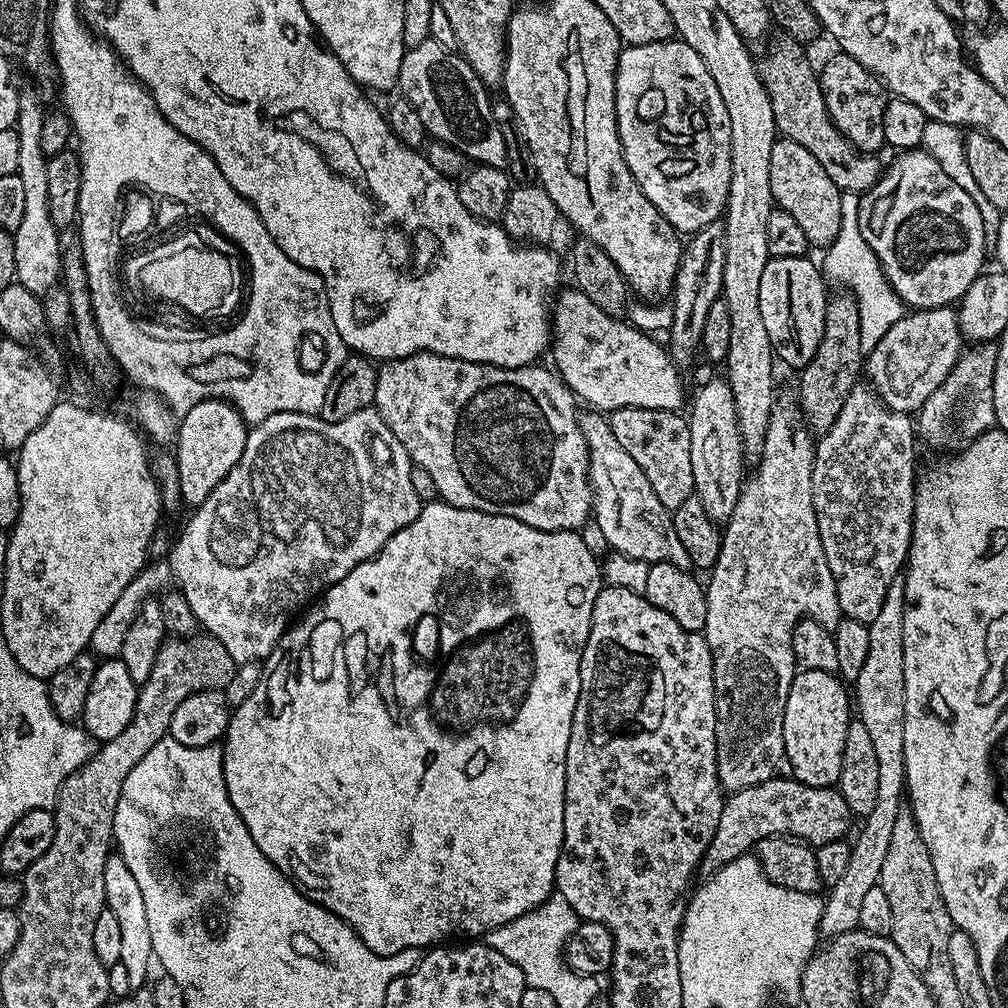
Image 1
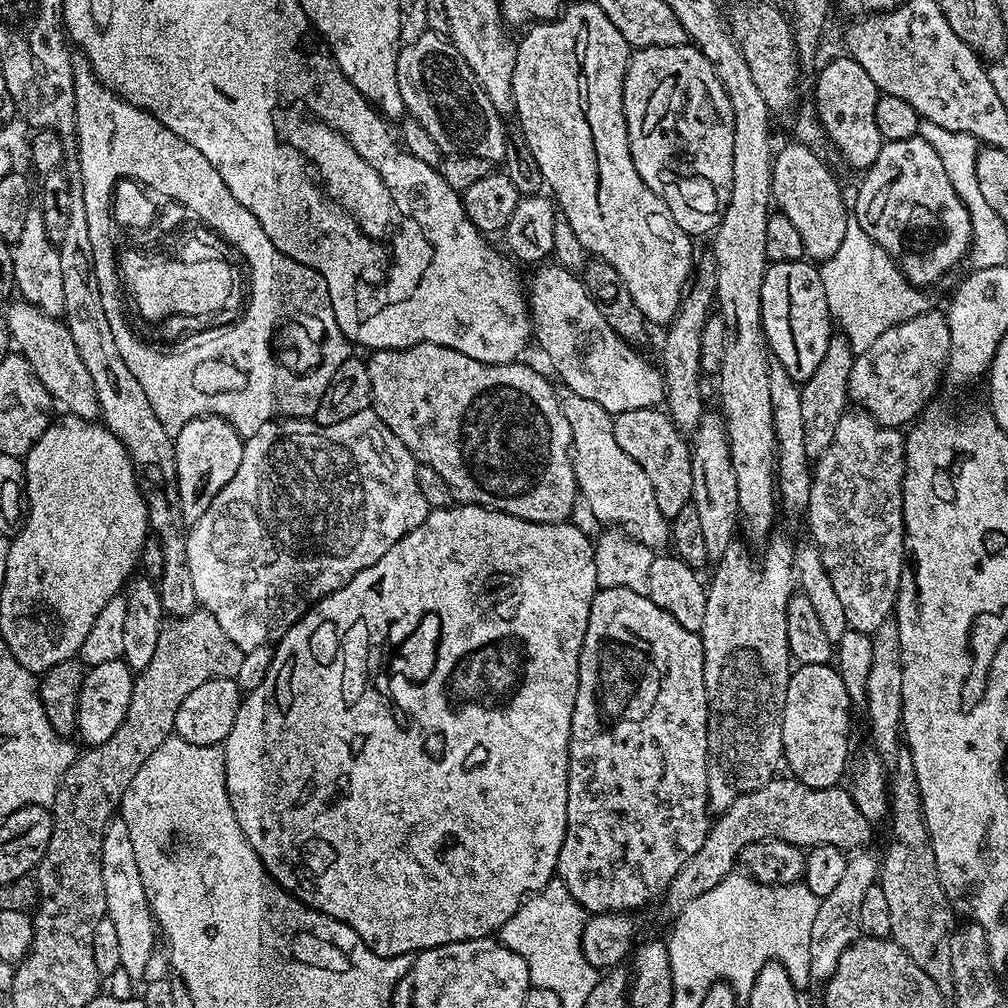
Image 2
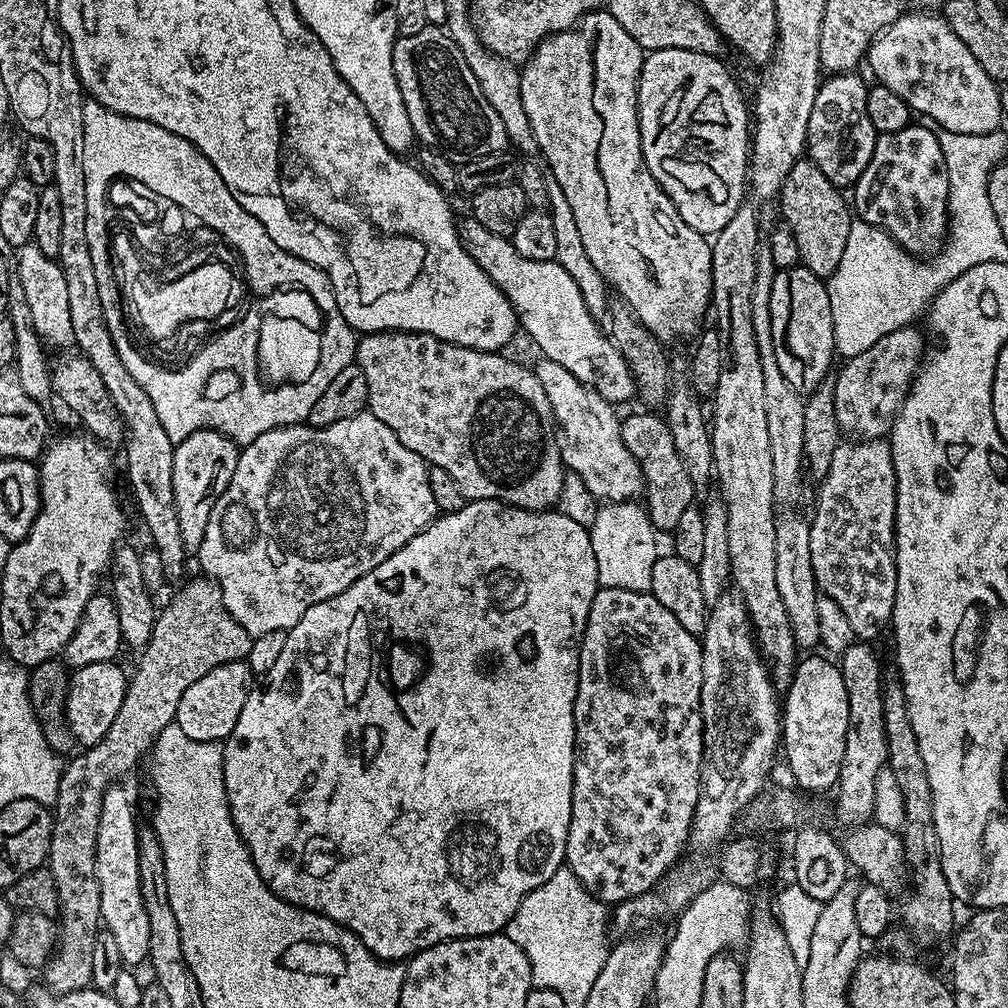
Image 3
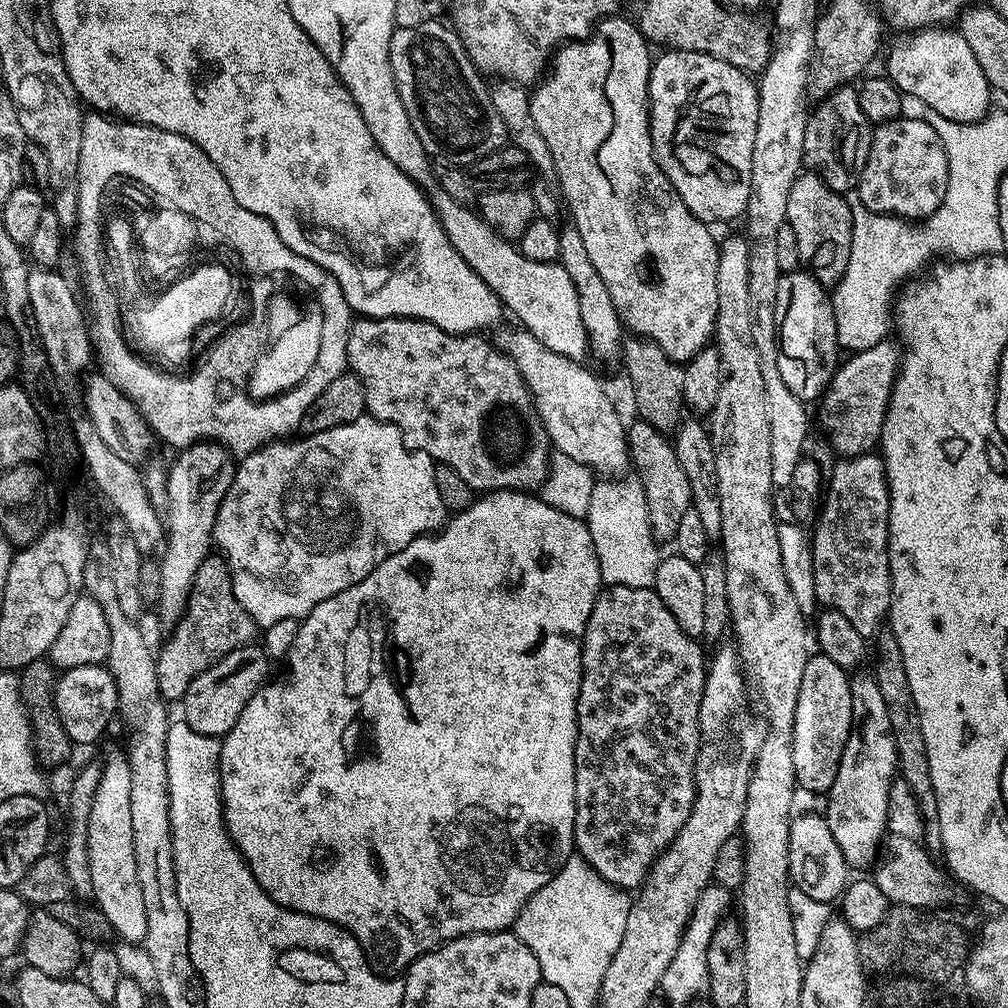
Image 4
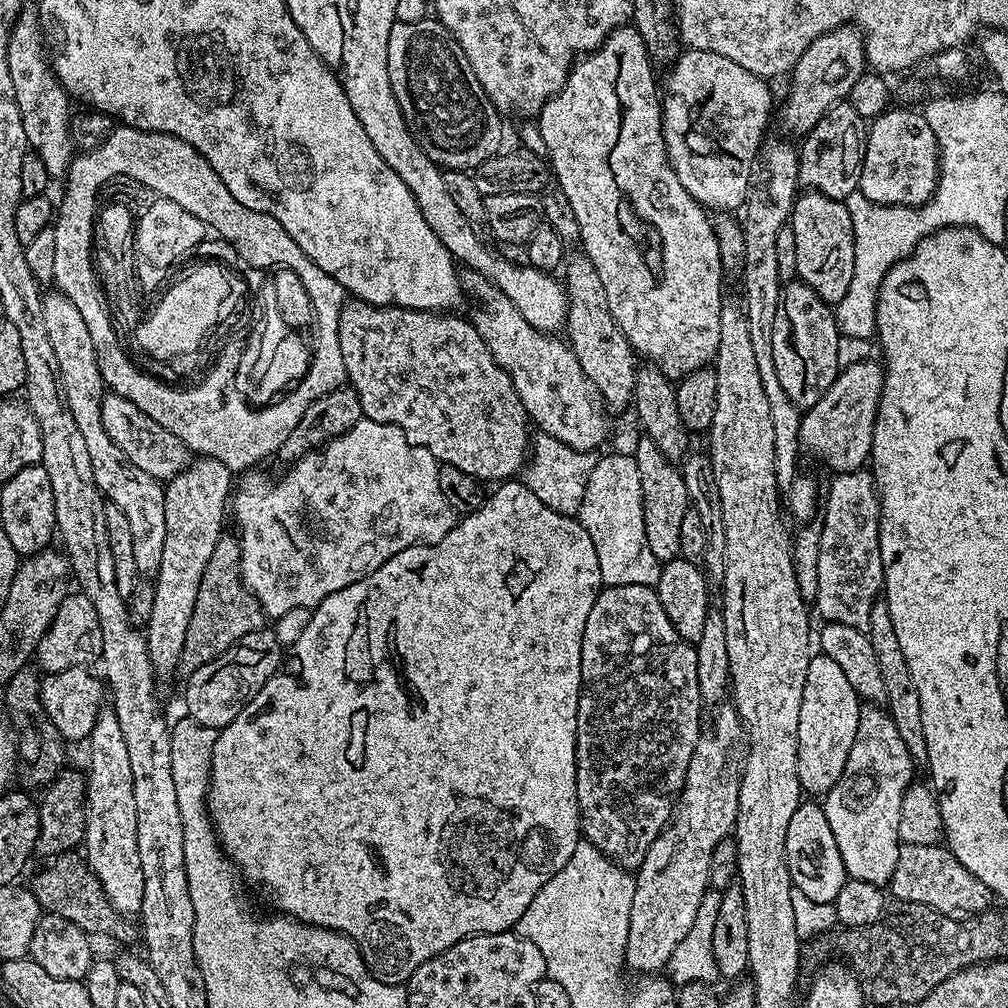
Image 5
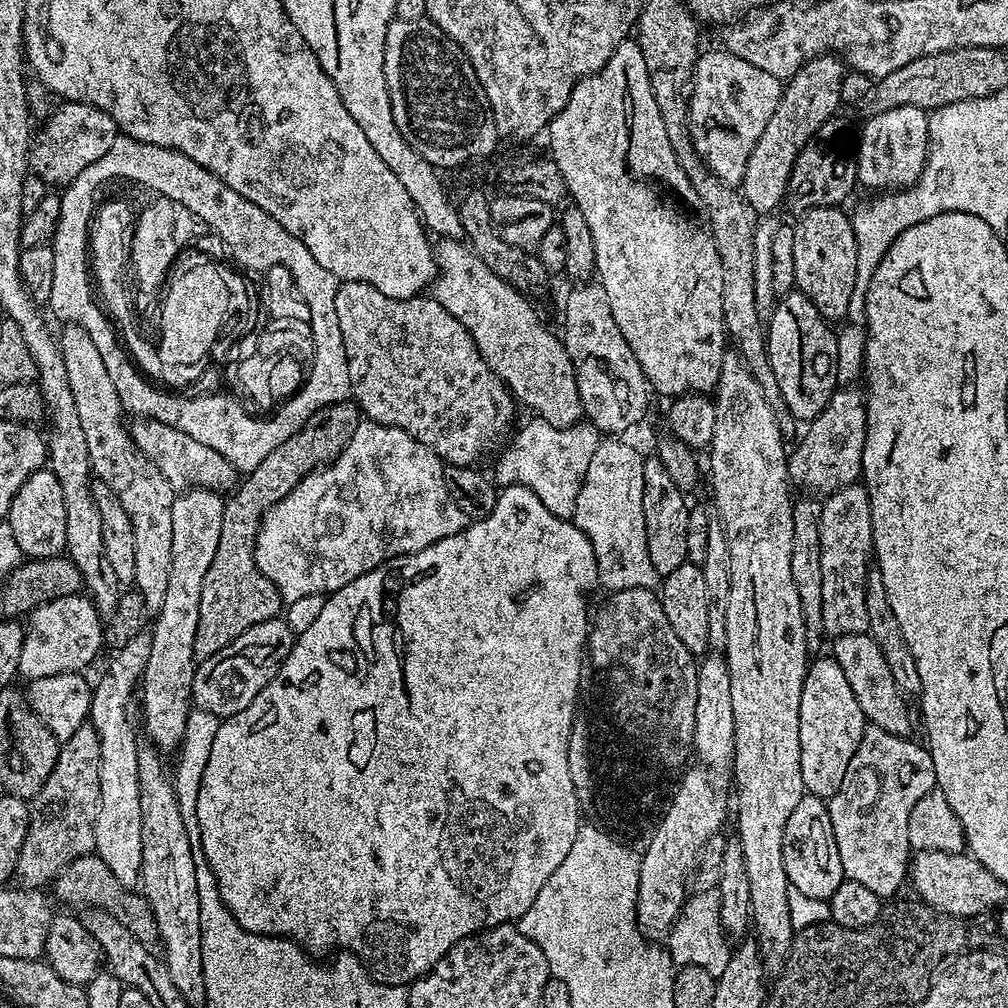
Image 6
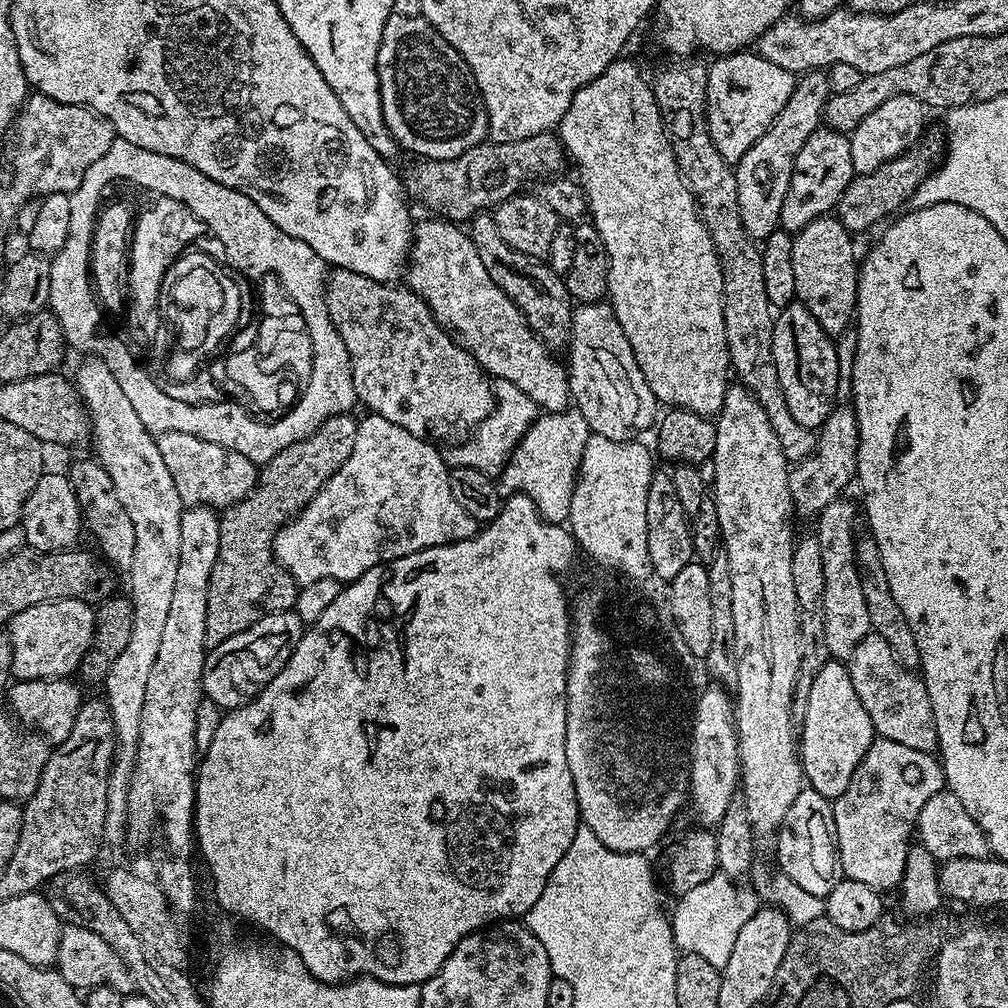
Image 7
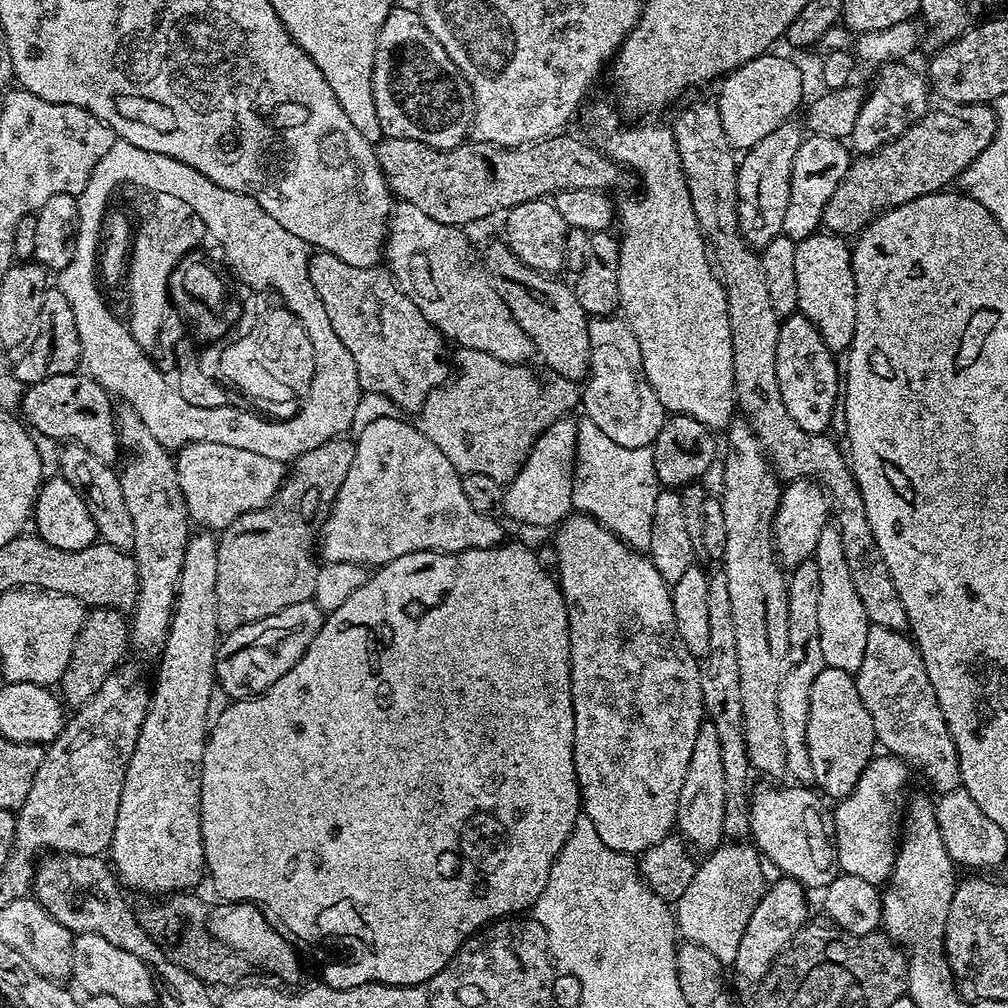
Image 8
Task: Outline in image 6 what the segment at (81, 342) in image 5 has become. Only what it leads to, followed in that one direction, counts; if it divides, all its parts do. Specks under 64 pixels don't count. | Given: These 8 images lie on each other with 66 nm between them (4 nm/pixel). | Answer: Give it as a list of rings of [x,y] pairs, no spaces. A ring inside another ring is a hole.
[[[71,322],[63,325],[64,329],[58,332],[58,343],[60,345],[60,353],[66,362],[66,378],[70,378],[70,391],[74,393],[74,406],[78,406],[78,418],[82,421],[82,431],[86,433],[86,450],[90,450],[90,462],[92,463],[92,471],[95,479],[106,482],[106,486],[110,486],[110,490],[114,490],[114,494],[118,494],[118,502],[122,502],[122,510],[126,510],[127,516],[130,517],[130,526],[134,526],[134,543],[135,543],[135,561],[134,561],[134,588],[142,594],[142,598],[146,602],[146,610],[150,614],[154,614],[162,606],[164,595],[166,595],[166,585],[170,579],[170,546],[174,546],[174,518],[172,517],[172,502],[174,499],[174,490],[170,486],[170,482],[166,482],[166,478],[162,478],[162,470],[158,470],[158,466],[154,466],[154,462],[150,462],[136,448],[136,444],[132,440],[132,434],[129,425],[124,424],[124,416],[126,417],[126,409],[118,398],[118,390],[114,390],[114,382],[110,379],[110,373],[106,371],[106,362],[102,362],[102,354],[98,354],[98,346],[94,346],[90,334],[86,334],[86,330],[82,330],[82,326]]]

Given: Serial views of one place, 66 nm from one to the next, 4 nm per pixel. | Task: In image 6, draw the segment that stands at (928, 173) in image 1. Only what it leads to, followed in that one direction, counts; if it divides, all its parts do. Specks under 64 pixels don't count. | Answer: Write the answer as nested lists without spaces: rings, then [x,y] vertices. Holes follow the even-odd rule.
[[[914,106],[886,110],[865,119],[860,145],[854,148],[856,178],[861,185],[878,190],[907,190],[920,180],[928,160],[928,112]]]

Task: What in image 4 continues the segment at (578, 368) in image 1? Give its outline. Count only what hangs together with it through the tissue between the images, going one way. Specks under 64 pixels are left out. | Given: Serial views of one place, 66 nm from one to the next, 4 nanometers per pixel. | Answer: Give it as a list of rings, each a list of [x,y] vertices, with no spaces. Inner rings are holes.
[[[437,187],[436,192],[427,193],[434,214],[450,238],[450,246],[462,254],[462,262],[470,266],[494,290],[505,309],[508,308],[520,319],[519,327],[529,332],[542,346],[550,346],[554,354],[562,354],[571,360],[583,361],[589,355],[586,330],[578,310],[578,294],[574,294],[574,282],[560,263],[530,262],[521,254],[513,241],[503,240],[479,214],[468,216],[468,204],[454,203],[446,190]]]

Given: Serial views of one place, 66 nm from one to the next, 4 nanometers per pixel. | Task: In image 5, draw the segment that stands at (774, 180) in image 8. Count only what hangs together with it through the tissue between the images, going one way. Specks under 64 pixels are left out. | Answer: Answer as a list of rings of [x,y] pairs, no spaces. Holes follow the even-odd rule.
[[[843,24],[840,28],[822,34],[822,38],[814,38],[807,50],[798,58],[790,73],[792,85],[788,88],[788,97],[784,105],[779,105],[780,124],[797,138],[803,137],[820,121],[834,105],[847,101],[850,86],[858,82],[858,78],[866,70],[864,58],[864,33],[859,28]]]

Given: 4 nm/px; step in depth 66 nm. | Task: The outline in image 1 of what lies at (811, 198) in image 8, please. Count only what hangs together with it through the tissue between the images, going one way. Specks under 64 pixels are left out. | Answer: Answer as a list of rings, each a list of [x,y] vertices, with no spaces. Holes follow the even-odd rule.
[[[835,54],[819,69],[820,89],[826,102],[826,110],[842,130],[842,134],[860,152],[879,153],[885,147],[882,134],[882,114],[886,110],[890,96],[880,79],[862,62],[854,62],[854,58],[843,54]]]

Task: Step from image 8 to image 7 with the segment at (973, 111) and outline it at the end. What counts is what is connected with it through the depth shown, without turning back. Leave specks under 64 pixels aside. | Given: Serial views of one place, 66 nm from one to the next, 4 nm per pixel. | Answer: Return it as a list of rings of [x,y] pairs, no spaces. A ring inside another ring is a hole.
[[[909,150],[897,160],[886,162],[881,168],[865,176],[853,176],[850,186],[846,186],[842,198],[834,209],[836,219],[842,222],[842,226],[846,226],[848,232],[853,234],[864,232],[867,228],[874,227],[883,216],[891,217],[899,213],[911,201],[912,195],[916,193],[918,186],[928,177],[930,171],[927,158],[916,151]]]

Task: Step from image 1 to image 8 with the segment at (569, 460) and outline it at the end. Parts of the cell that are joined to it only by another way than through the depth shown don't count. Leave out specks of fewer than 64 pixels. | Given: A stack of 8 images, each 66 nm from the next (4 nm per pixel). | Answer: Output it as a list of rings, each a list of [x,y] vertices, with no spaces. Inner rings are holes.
[[[313,251],[308,258],[310,282],[314,290],[318,290],[318,298],[326,306],[326,314],[330,317],[330,326],[334,326],[334,334],[342,341],[342,346],[350,350],[350,358],[354,358],[354,366],[358,366],[358,382],[364,392],[382,394],[391,400],[397,409],[415,413],[424,405],[424,399],[435,388],[445,383],[450,376],[450,364],[444,361],[446,341],[430,322],[426,322],[422,310],[402,294],[395,280],[383,267],[373,266],[359,268],[342,262],[329,252]]]

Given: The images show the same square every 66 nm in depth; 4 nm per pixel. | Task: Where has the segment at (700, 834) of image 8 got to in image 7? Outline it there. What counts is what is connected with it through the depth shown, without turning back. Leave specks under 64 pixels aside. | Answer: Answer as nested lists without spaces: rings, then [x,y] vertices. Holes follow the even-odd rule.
[[[710,684],[698,698],[692,714],[692,734],[688,738],[687,793],[688,804],[702,826],[719,824],[729,806],[730,798],[736,794],[739,783],[739,756],[735,728],[734,704],[731,695],[721,685]]]

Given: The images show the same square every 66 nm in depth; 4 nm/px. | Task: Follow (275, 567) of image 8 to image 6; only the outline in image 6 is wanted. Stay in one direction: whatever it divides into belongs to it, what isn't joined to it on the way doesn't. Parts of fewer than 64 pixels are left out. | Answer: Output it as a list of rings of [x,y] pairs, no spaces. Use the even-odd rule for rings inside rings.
[[[352,402],[319,408],[293,436],[278,446],[278,450],[258,462],[256,469],[247,473],[239,487],[225,499],[218,550],[214,550],[214,562],[210,562],[206,578],[202,578],[202,602],[198,602],[198,634],[194,634],[194,650],[200,660],[230,646],[230,642],[234,642],[238,634],[246,634],[250,626],[258,626],[258,622],[274,620],[281,615],[280,592],[270,578],[261,574],[252,557],[256,536],[260,533],[260,519],[278,501],[286,498],[286,494],[290,494],[309,472],[336,460],[350,438],[354,438],[354,430],[358,430],[361,419],[360,409]]]

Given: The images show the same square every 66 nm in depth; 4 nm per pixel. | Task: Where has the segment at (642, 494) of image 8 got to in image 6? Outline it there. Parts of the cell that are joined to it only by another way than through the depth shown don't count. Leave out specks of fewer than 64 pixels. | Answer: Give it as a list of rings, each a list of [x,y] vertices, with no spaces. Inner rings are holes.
[[[620,438],[601,439],[586,478],[582,478],[582,490],[578,490],[578,506],[574,506],[572,521],[589,538],[598,562],[598,582],[609,587],[646,587],[655,589],[660,582],[650,552],[646,550],[645,515],[642,514],[642,470],[645,457],[632,444],[623,444]]]

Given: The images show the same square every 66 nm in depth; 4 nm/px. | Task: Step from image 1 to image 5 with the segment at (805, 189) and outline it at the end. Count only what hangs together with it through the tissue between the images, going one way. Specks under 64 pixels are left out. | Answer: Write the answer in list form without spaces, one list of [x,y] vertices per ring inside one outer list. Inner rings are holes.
[[[805,191],[797,195],[790,223],[794,230],[794,254],[798,254],[797,277],[812,287],[814,294],[818,294],[818,298],[822,298],[829,306],[842,302],[842,298],[846,298],[846,290],[850,290],[850,278],[854,278],[854,222],[850,222],[847,203],[820,192]]]

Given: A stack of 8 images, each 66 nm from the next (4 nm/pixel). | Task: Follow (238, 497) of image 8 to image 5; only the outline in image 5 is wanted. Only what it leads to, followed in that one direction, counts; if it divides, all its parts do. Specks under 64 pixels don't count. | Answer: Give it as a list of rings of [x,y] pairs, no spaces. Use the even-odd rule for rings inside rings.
[[[115,394],[105,395],[104,401],[100,404],[102,410],[102,424],[106,426],[106,434],[114,438],[118,450],[138,466],[138,470],[146,470],[161,482],[167,482],[175,478],[179,472],[184,471],[190,463],[190,453],[187,446],[180,441],[166,426],[158,426],[150,414],[142,414],[134,402]]]

